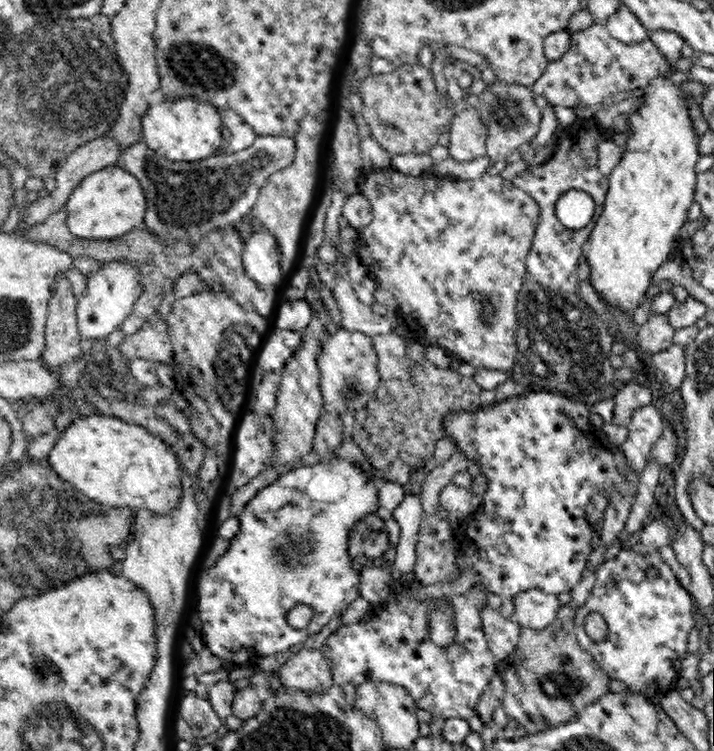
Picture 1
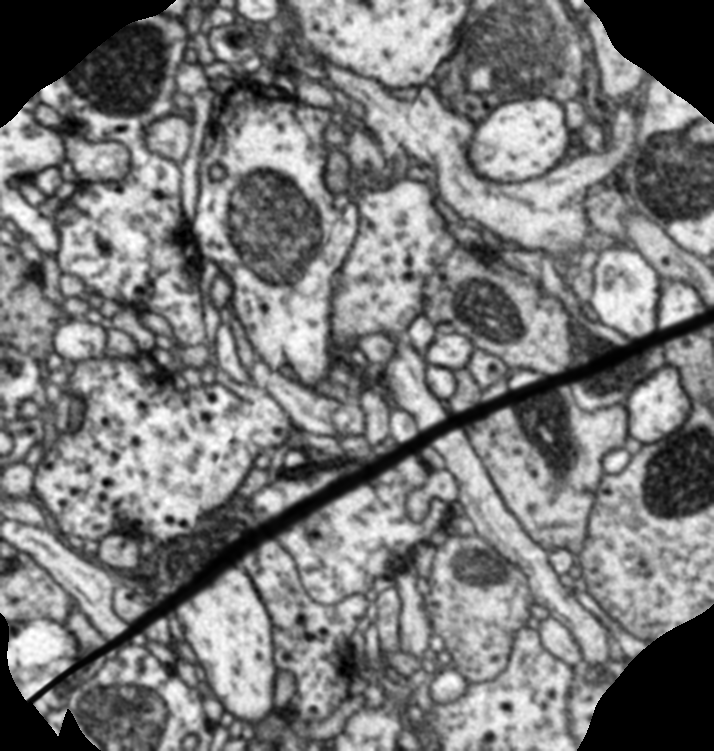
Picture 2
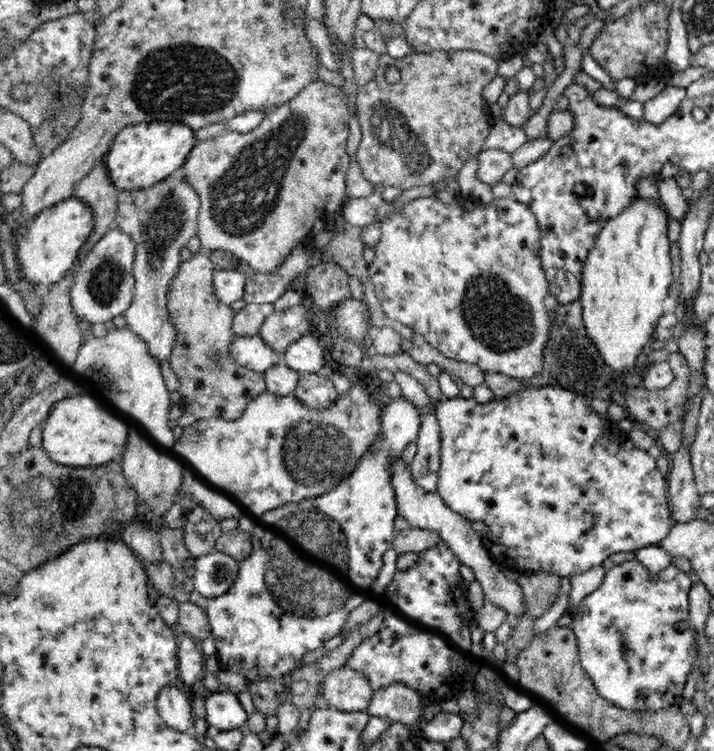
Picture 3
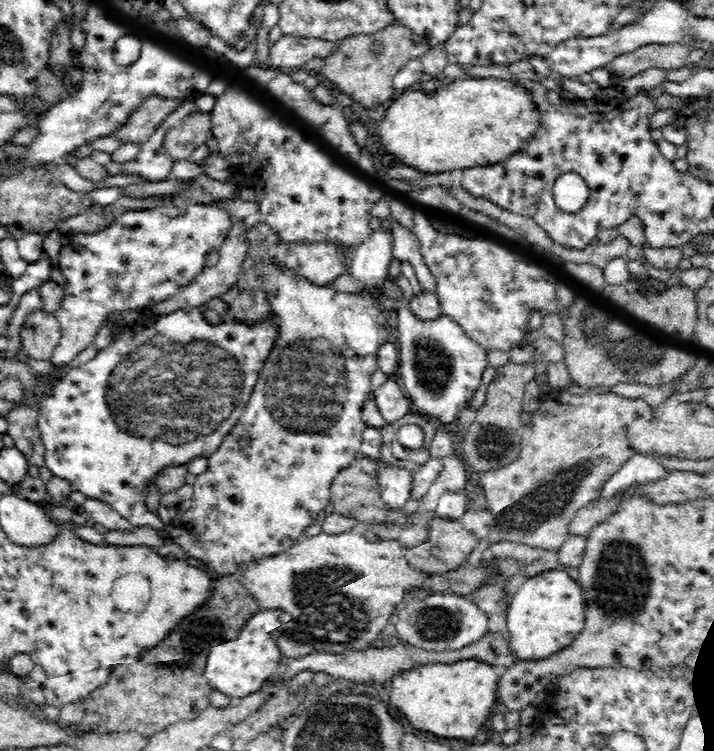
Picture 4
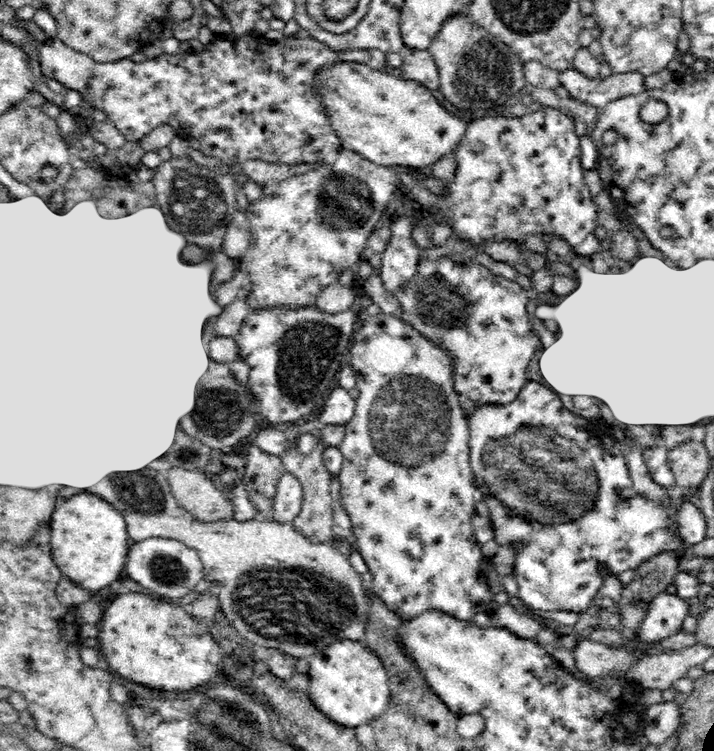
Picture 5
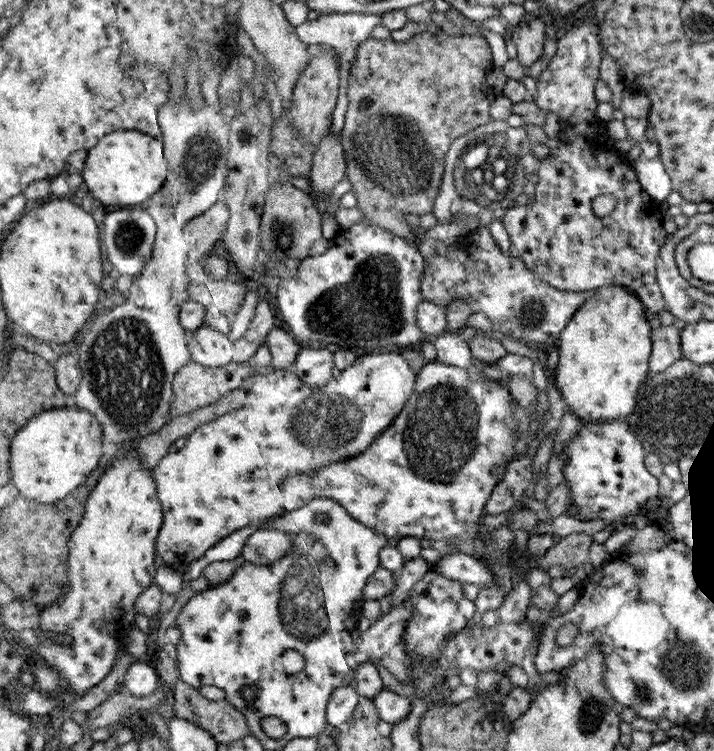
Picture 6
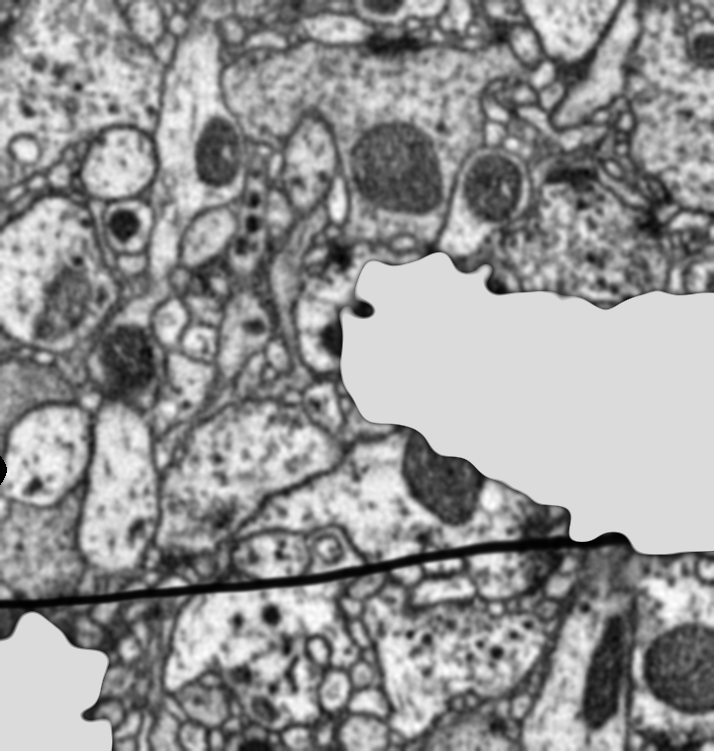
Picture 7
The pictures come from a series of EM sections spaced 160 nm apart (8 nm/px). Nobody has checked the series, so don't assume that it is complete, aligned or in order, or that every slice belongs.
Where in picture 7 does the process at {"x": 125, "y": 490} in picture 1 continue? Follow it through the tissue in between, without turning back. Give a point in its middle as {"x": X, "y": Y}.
{"x": 51, "y": 454}

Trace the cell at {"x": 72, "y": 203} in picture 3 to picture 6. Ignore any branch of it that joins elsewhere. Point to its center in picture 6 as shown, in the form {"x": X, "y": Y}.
{"x": 52, "y": 271}

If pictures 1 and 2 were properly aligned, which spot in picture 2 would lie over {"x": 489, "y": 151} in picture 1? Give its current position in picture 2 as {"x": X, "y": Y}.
{"x": 393, "y": 610}

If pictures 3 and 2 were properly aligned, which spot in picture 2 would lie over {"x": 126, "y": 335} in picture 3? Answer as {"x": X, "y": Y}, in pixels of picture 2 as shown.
{"x": 573, "y": 278}

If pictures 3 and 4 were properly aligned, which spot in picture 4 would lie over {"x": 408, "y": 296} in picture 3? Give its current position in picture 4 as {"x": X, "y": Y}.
{"x": 470, "y": 309}

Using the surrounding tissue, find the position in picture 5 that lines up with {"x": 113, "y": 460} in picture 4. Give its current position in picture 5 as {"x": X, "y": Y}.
{"x": 565, "y": 559}

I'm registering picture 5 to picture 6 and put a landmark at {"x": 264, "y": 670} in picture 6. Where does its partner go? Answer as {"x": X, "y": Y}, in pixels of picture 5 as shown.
{"x": 608, "y": 539}

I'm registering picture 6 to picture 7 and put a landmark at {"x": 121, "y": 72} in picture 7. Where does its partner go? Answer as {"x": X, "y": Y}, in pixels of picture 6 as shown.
{"x": 125, "y": 80}

